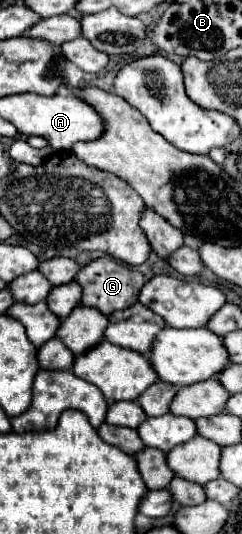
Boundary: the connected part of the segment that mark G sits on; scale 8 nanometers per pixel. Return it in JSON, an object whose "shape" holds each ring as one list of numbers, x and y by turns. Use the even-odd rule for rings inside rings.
{"shape":[[105,256,105,258,99,258,87,266,81,268,81,272,75,276,75,282,79,282,83,286,83,298,81,298,81,304,83,306,93,306,97,310,101,310,103,314,111,314,115,310,125,310,129,306,133,306,139,298,139,292,145,284,145,278,141,272,137,270,131,270,127,268,125,264]]}

